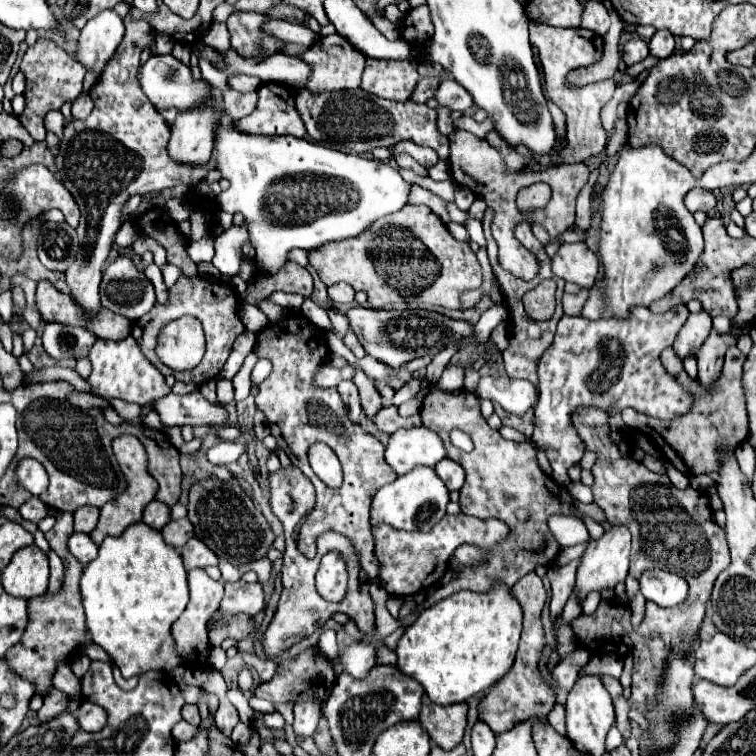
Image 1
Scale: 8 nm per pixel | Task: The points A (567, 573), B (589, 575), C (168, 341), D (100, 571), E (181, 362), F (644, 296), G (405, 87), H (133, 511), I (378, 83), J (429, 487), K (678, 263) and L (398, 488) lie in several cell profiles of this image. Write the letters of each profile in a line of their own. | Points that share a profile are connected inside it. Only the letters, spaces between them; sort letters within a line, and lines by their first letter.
A
B
C E
D
F K
G I
H
J L

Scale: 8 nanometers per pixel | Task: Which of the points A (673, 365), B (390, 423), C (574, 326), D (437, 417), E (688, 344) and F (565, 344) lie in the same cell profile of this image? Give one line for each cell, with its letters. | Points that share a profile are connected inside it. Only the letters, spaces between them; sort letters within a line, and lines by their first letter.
A
B
C F
D
E

